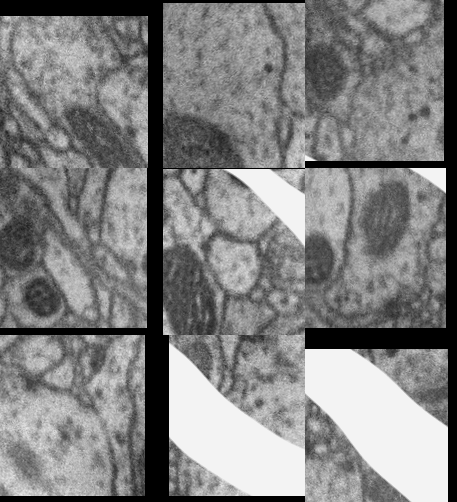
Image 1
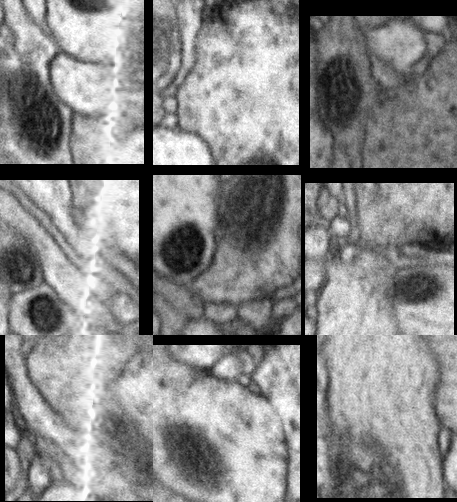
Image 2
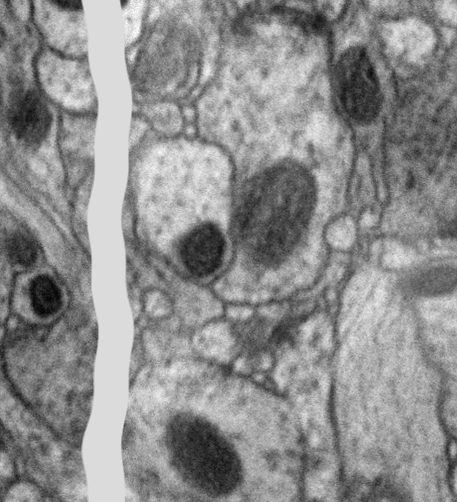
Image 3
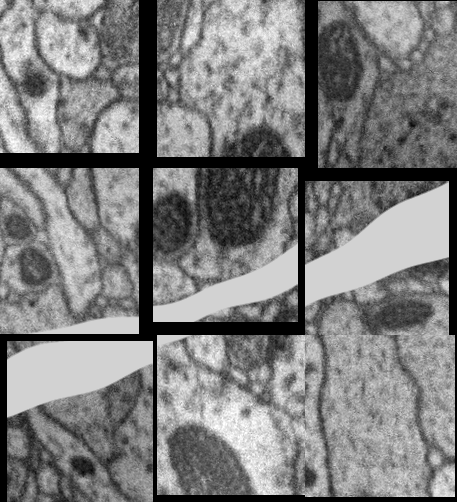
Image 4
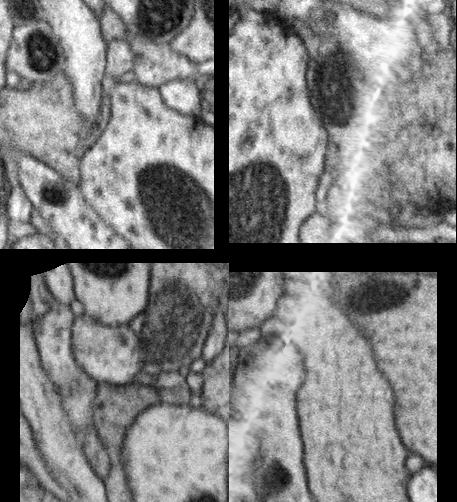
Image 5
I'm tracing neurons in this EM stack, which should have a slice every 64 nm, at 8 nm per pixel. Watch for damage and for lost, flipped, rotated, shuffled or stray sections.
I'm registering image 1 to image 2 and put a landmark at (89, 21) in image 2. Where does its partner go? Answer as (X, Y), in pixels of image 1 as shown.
(249, 197)

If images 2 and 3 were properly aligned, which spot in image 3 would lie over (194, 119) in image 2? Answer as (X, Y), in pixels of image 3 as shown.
(214, 129)

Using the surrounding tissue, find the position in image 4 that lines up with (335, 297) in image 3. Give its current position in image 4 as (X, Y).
(314, 328)

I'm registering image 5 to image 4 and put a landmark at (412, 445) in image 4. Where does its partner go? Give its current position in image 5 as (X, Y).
(391, 449)

